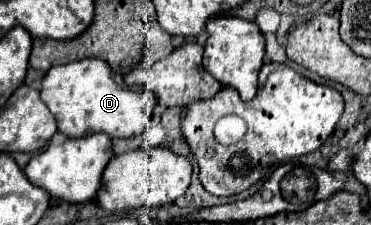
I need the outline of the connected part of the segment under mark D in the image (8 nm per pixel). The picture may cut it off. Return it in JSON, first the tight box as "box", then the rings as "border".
{"box":[42,58,158,138],"border":[[[90,58],[90,60],[80,60],[64,66],[52,66],[42,82],[42,100],[48,106],[48,110],[56,116],[58,120],[58,130],[66,134],[68,138],[80,138],[96,132],[104,132],[110,138],[136,138],[148,128],[148,120],[152,110],[158,104],[158,98],[154,94],[148,94],[144,88],[128,88],[122,80],[120,74],[112,72],[110,66],[104,60]]]}

